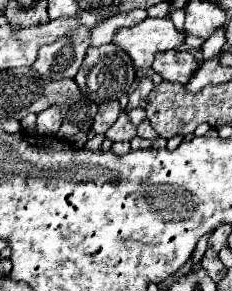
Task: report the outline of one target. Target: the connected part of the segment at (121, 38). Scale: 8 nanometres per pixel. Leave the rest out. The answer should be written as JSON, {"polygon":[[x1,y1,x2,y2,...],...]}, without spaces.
{"polygon":[[147,17,135,27,123,27,121,31,117,31,111,43,121,47,133,59,135,69,149,69,155,53,181,47,185,43,185,35,175,31,169,17]]}

